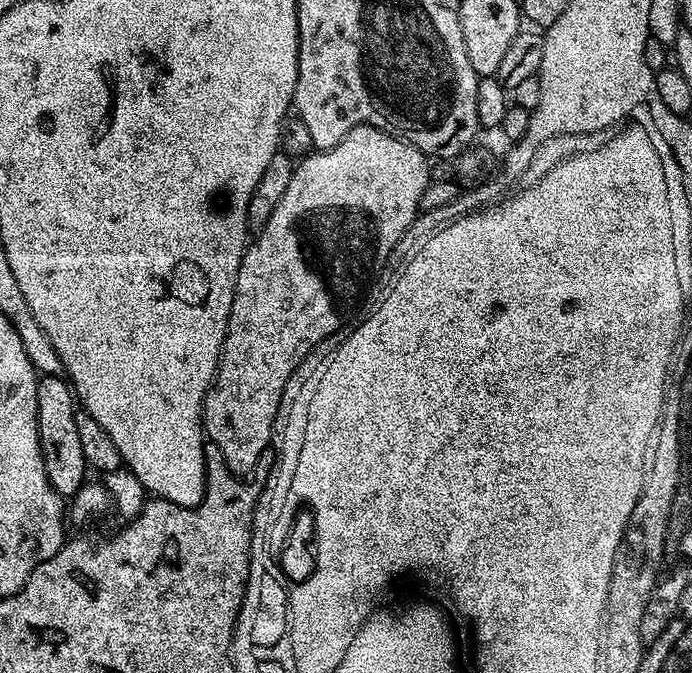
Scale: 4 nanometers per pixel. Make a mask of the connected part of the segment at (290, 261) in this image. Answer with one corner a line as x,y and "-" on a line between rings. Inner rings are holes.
369,124
350,130
350,134
346,134
342,142
338,142
338,146
316,150
311,154
313,156
308,156
304,161
296,164
294,174
290,178
290,186
286,186
286,194
282,194
282,202
274,206
274,214
270,214
266,226
259,229
257,236
260,237
257,240
255,237
244,250
244,257
234,286
228,332
224,335
224,349
220,352
220,366
216,369
216,379
204,399
204,430
207,439
214,446
218,446
218,450
222,450
226,466
234,475
241,478
247,477
249,475
247,472
255,470
260,455
267,450
268,443
272,440
272,427
276,424
276,415
280,412
280,403
284,400
284,391
290,388
290,381
296,368
320,343
336,336
335,332
343,326
348,311
355,306
356,299
364,292
364,287
379,272
385,271
388,259
392,257
392,252
396,249
396,243
407,234
409,226
416,221
420,212
422,190
426,190
426,186
430,183
429,157
418,151
412,144
407,144
405,140
372,128

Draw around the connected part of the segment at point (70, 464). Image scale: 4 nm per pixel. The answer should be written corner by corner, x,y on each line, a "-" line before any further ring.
40,376
36,382
38,394
38,438
42,446
42,462
46,466
46,478
50,478
50,486
65,498
76,495
86,483
86,474
90,469
82,454
82,442
78,438
78,422
76,413
78,401
74,389
67,379
59,376

